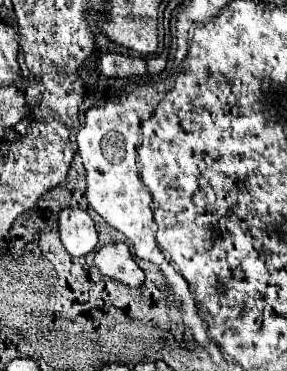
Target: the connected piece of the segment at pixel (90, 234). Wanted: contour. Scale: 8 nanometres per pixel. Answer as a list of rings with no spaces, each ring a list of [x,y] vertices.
[[[64,208],[60,212],[60,238],[72,256],[84,256],[98,244],[98,232],[92,218],[78,208]]]

